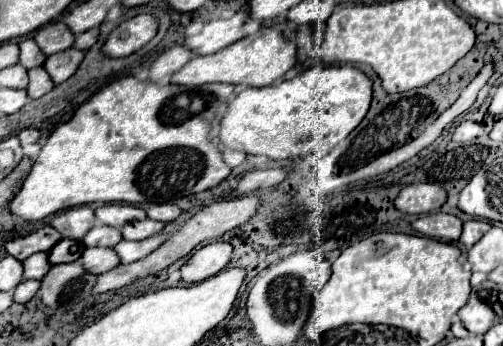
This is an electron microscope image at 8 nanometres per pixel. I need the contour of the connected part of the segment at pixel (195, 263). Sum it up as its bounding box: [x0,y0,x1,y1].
[182,241,232,283]

